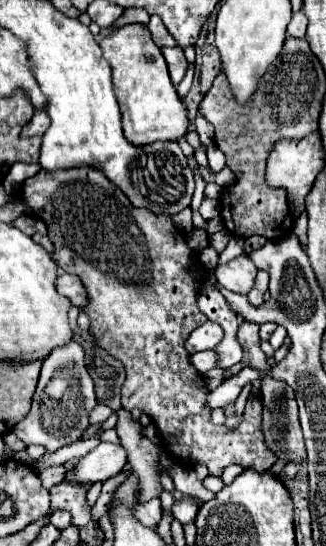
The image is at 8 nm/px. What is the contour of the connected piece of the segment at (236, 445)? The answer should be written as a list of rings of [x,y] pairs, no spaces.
[[[93,166],[55,170],[55,174],[41,170],[37,176],[27,178],[27,182],[19,186],[19,196],[33,212],[33,216],[45,222],[47,234],[55,246],[53,260],[65,272],[79,276],[87,288],[89,304],[83,308],[83,312],[87,312],[91,318],[89,334],[95,338],[97,346],[107,350],[113,358],[121,360],[127,370],[121,396],[123,408],[137,408],[147,412],[153,418],[161,434],[163,448],[169,452],[169,456],[191,464],[205,464],[211,476],[221,476],[223,468],[231,464],[253,468],[257,472],[269,470],[277,458],[271,454],[271,450],[267,450],[267,444],[263,442],[263,432],[259,426],[259,400],[247,400],[243,420],[235,430],[215,426],[211,422],[211,410],[205,408],[209,390],[203,376],[189,362],[189,354],[185,350],[185,336],[207,322],[207,316],[197,308],[197,288],[201,286],[203,270],[189,270],[193,266],[193,252],[185,244],[185,236],[175,228],[171,218],[131,206],[129,198],[113,182],[109,182],[101,170],[95,170]]]

